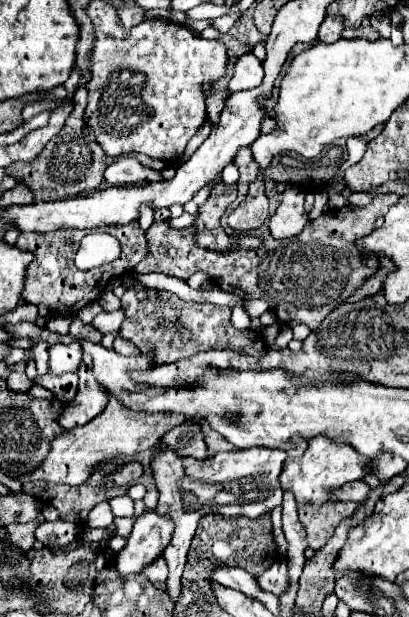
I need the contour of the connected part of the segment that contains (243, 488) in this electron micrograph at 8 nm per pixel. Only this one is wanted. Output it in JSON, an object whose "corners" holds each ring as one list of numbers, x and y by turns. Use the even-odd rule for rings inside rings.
{"corners":[[295,439,295,447,291,451,277,451,277,449,265,449,265,447,249,447,249,449,239,449,239,451,225,451,215,455,213,459,197,461,191,457,177,457,173,451,161,451,153,461,153,475,157,481,159,489,159,505,155,511,159,515,169,515,175,533,171,543,167,545,163,559,169,565,169,581,167,581,167,595,177,601,181,593,181,573,183,565,187,561,187,551,191,545,191,539,197,529,197,521,203,515,209,513,219,513,223,517,233,517,233,515,243,515,249,519,255,519,267,511,273,511,281,503,281,485,279,485,279,473,281,467,287,459,299,459,303,451,307,449,307,439],[233,485,237,485,239,491,233,491],[211,493,233,493,235,503,215,503,215,495]]}

